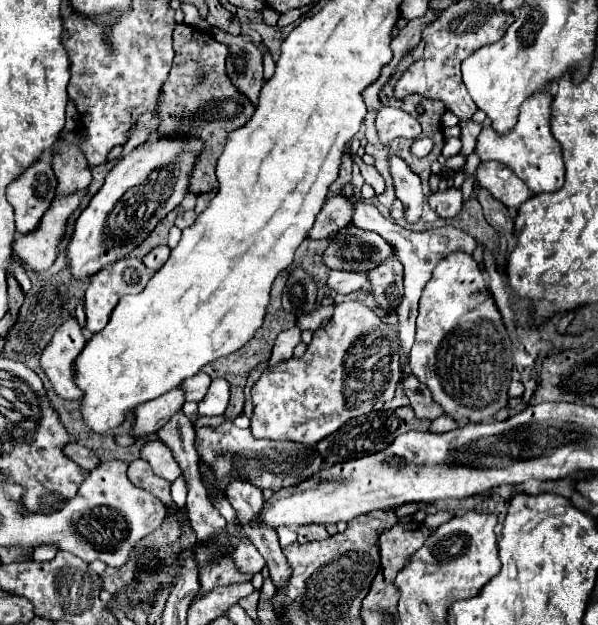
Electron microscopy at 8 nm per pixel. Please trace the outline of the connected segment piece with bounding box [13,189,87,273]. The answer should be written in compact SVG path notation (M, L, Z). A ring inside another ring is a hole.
M81 189L69 197L55 197L51 207L41 219L41 225L33 233L25 233L15 243L15 257L31 267L35 273L41 273L53 265L57 257L57 245L65 233L65 223L69 215L79 207L81 197L87 189Z

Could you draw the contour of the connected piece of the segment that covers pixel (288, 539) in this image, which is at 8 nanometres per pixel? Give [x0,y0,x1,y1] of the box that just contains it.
[276,527,297,548]

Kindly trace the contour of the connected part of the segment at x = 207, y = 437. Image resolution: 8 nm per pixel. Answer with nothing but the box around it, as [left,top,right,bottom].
[195,423,321,491]

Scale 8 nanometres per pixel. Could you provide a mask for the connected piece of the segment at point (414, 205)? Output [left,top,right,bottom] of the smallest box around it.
[389,155,423,223]

